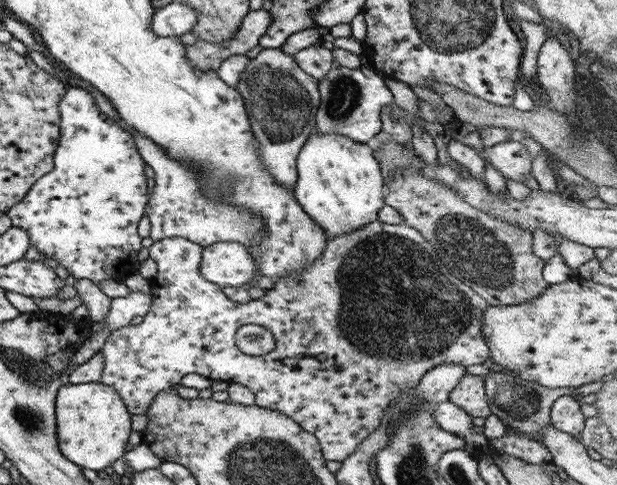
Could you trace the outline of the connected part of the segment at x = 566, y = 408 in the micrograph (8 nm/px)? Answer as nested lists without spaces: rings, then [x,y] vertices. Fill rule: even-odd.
[[[561,395],[550,406],[550,424],[553,428],[572,436],[579,436],[584,425],[580,411],[582,405],[577,403],[577,395]]]

